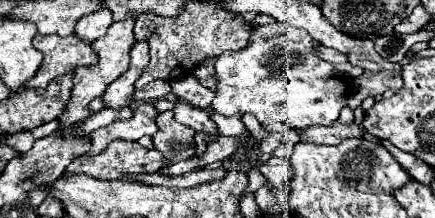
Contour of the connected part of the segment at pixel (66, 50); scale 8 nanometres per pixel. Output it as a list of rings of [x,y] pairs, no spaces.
[[[39,34],[33,40],[33,46],[43,54],[43,62],[35,76],[25,82],[25,88],[33,88],[35,92],[43,92],[53,78],[75,72],[77,66],[93,66],[97,60],[91,46],[81,44],[75,36],[59,38]]]

